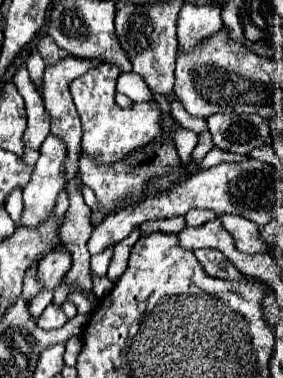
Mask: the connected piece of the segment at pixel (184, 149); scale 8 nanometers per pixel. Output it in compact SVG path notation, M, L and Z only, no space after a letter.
M177 125L172 127L172 135L180 159L184 164L188 164L190 162L191 153L197 144L198 136L191 130L183 129Z

